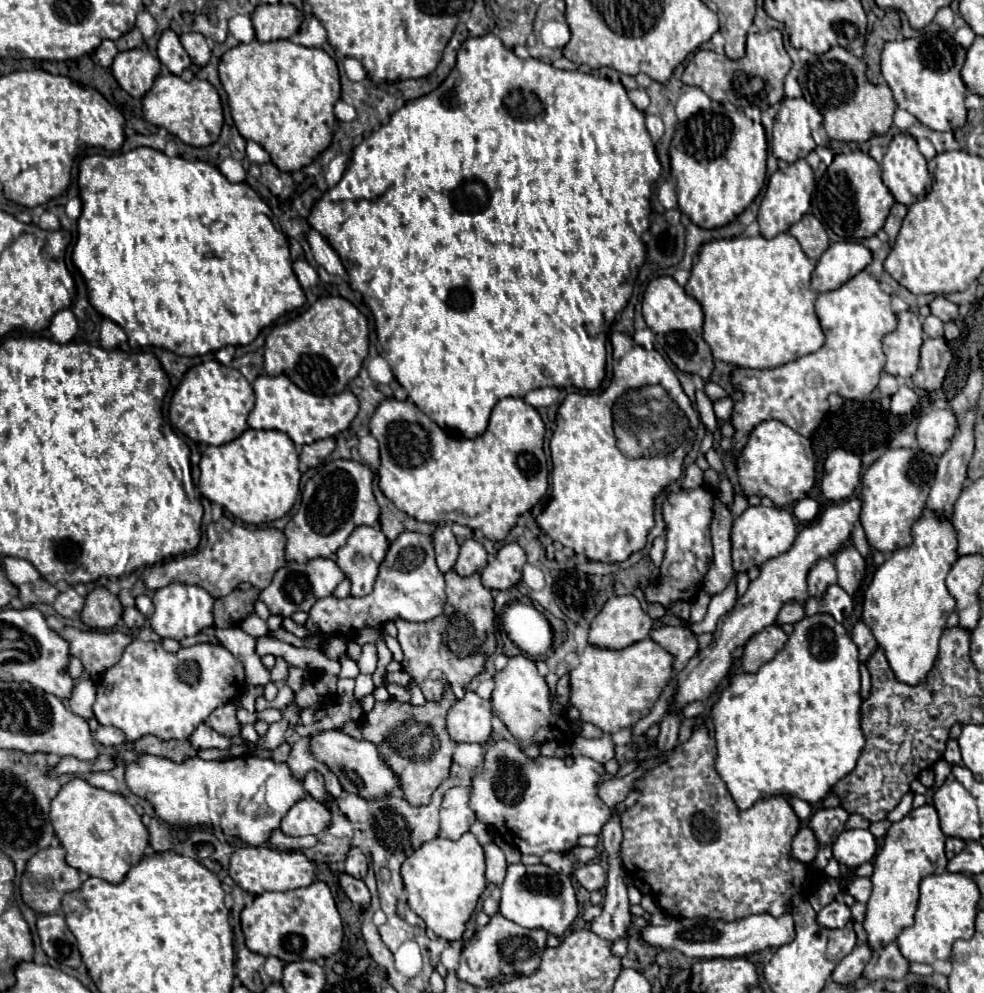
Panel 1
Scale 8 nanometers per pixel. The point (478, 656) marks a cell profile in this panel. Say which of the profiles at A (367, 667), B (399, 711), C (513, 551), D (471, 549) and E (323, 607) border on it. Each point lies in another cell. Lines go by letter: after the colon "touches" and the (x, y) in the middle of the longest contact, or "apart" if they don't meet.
A: apart
B: touches (437, 699)
C: touches (484, 585)
D: touches (465, 575)
E: touches (434, 618)

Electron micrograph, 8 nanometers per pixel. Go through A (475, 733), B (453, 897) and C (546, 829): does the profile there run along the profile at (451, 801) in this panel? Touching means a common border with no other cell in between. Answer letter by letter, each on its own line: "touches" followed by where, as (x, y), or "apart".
A: apart
B: touches (458, 838)
C: touches (472, 809)

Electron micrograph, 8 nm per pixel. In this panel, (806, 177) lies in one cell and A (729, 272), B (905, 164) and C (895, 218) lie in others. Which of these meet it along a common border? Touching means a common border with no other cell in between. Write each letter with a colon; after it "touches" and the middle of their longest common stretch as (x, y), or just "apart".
A: touches (774, 236)
B: apart
C: apart

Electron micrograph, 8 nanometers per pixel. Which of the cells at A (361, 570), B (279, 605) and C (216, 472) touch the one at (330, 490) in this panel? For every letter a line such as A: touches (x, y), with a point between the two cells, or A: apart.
A: touches (350, 534)
B: touches (310, 559)
C: touches (297, 501)

